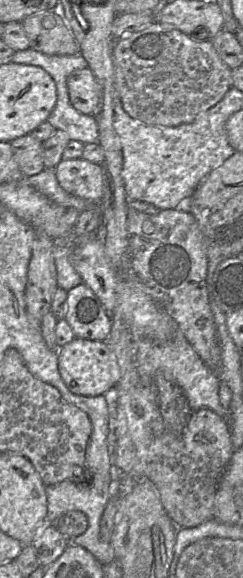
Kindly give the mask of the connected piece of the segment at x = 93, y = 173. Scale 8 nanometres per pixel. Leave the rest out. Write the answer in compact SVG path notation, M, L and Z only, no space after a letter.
M83 158L61 160L54 168L59 185L69 194L88 202L100 202L105 196L103 165Z

